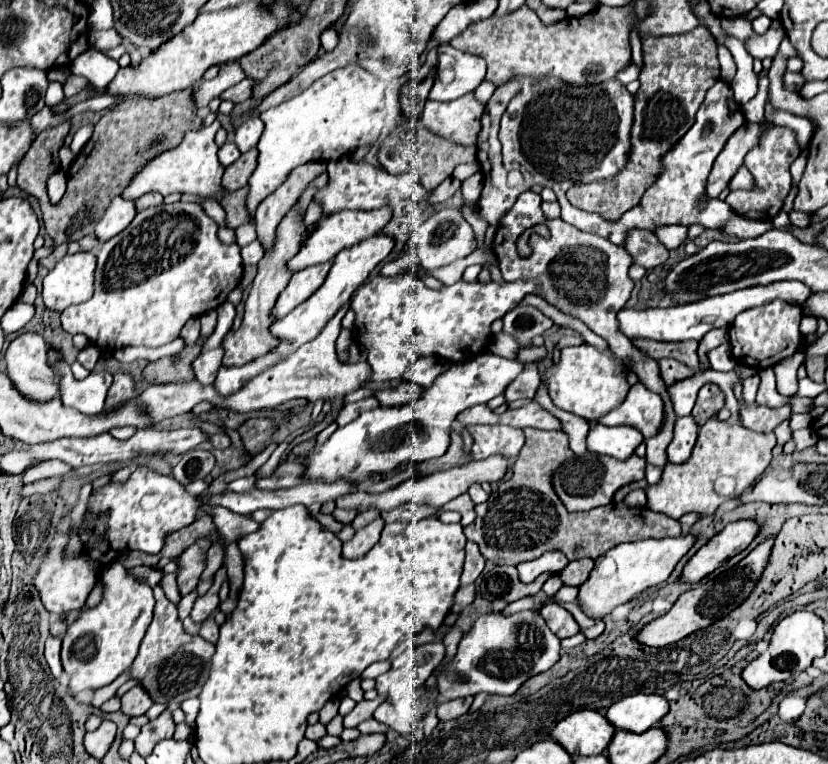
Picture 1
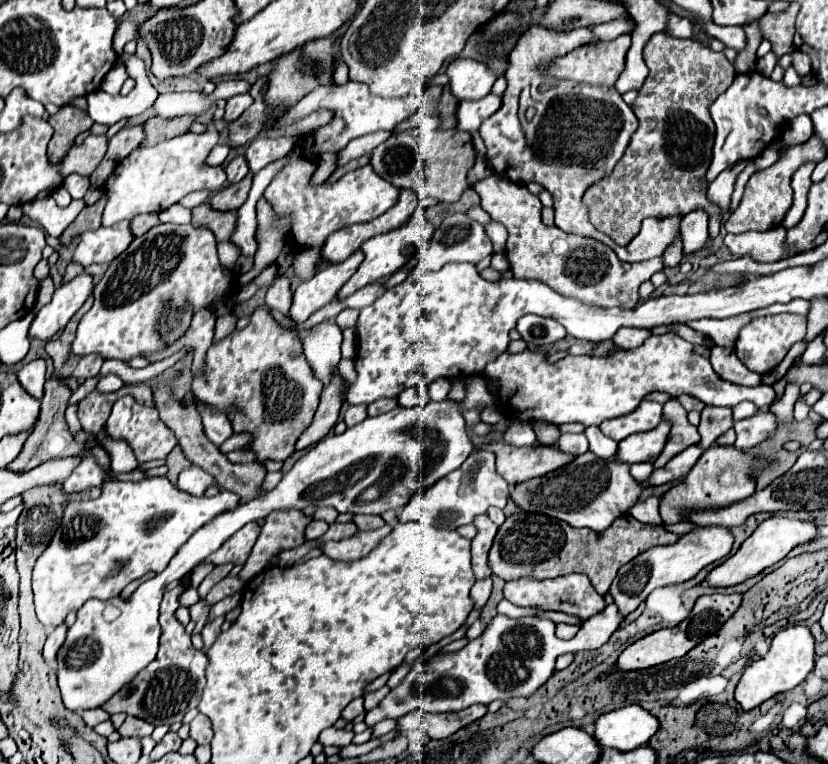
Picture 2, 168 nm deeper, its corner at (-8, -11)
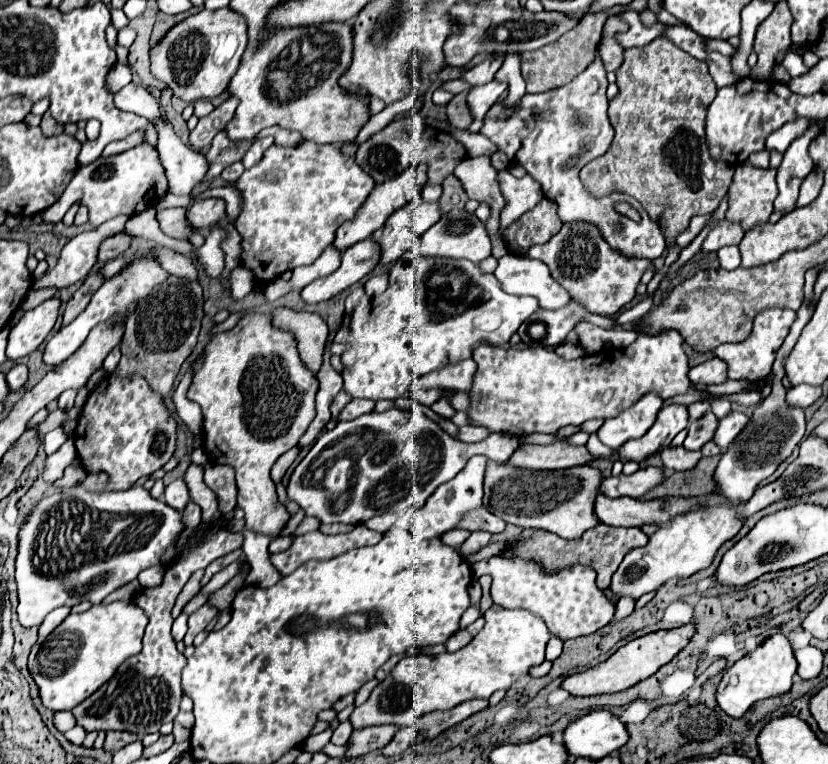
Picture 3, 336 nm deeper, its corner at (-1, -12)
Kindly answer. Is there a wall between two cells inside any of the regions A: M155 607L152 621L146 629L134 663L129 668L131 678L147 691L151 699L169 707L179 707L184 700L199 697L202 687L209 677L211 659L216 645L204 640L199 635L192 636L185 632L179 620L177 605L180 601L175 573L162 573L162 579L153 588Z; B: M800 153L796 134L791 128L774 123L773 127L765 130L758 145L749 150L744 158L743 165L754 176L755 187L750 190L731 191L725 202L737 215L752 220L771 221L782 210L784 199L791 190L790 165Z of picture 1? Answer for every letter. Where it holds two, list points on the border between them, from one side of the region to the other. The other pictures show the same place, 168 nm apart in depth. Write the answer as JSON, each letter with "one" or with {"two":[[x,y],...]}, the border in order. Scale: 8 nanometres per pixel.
{"A":{"two":[[159,585],[163,593],[176,605]]},"B":"one"}

